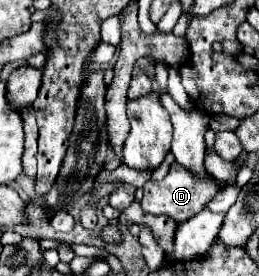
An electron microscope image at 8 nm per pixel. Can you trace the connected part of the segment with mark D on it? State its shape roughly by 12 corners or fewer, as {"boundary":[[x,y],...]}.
{"boundary":[[173,162],[147,182],[141,208],[177,224],[199,214],[221,186]]}

